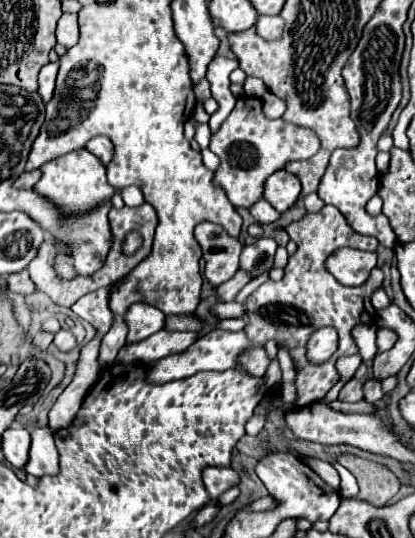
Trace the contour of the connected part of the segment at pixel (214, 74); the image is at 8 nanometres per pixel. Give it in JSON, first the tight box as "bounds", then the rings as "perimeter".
{"bounds":[206,56,239,132],"perimeter":[[[215,56],[207,66],[206,79],[211,84],[211,92],[213,98],[219,102],[219,110],[210,116],[208,122],[211,132],[217,132],[221,126],[221,122],[227,118],[227,114],[233,110],[235,106],[235,96],[231,94],[229,86],[229,74],[239,66],[237,60],[229,60],[223,56]]]}

